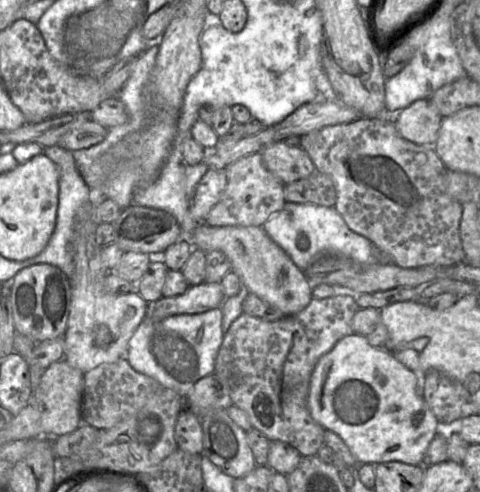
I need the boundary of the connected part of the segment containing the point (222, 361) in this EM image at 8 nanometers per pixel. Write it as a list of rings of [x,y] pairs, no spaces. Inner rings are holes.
[[[338,294],[328,298],[312,297],[299,313],[275,321],[265,321],[242,313],[224,335],[215,371],[228,386],[233,404],[244,410],[253,428],[261,431],[270,441],[282,441],[298,450],[303,456],[318,454],[324,443],[325,429],[311,416],[308,409],[310,379],[319,359],[344,336],[353,334],[352,319],[360,309],[354,296]]]

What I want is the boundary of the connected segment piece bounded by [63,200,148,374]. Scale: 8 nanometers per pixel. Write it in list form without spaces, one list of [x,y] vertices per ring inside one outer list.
[[[89,200],[78,211],[74,224],[73,252],[75,271],[70,279],[71,307],[64,334],[64,358],[68,364],[79,369],[84,374],[89,370],[104,364],[126,358],[128,343],[136,329],[147,316],[148,303],[136,291],[126,294],[111,294],[106,291],[104,279],[109,269],[103,266],[100,258],[101,246],[95,239],[97,223],[92,219],[92,210],[96,205]]]

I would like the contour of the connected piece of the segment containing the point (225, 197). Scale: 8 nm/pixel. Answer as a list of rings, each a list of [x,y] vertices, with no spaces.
[[[260,152],[233,162],[226,168],[227,185],[219,202],[210,210],[202,224],[209,226],[262,226],[270,215],[285,204],[285,184],[272,174]]]

